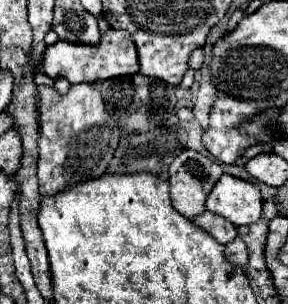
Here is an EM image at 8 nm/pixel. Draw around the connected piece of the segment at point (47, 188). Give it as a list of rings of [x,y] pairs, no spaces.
[[[92,83],[72,85],[66,95],[60,95],[54,87],[38,87],[38,111],[40,111],[40,161],[38,161],[38,181],[40,195],[56,195],[58,191],[76,185],[80,181],[96,179],[106,173],[106,167],[116,151],[116,143],[120,139],[120,125],[106,111],[100,91]]]

